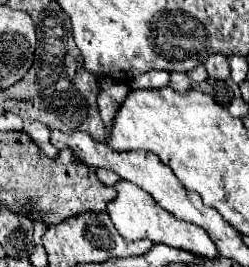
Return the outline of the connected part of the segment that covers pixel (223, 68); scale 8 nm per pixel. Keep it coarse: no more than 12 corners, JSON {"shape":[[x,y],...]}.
{"shape":[[221,53],[205,61],[209,77],[227,79],[231,75],[227,57]]}

